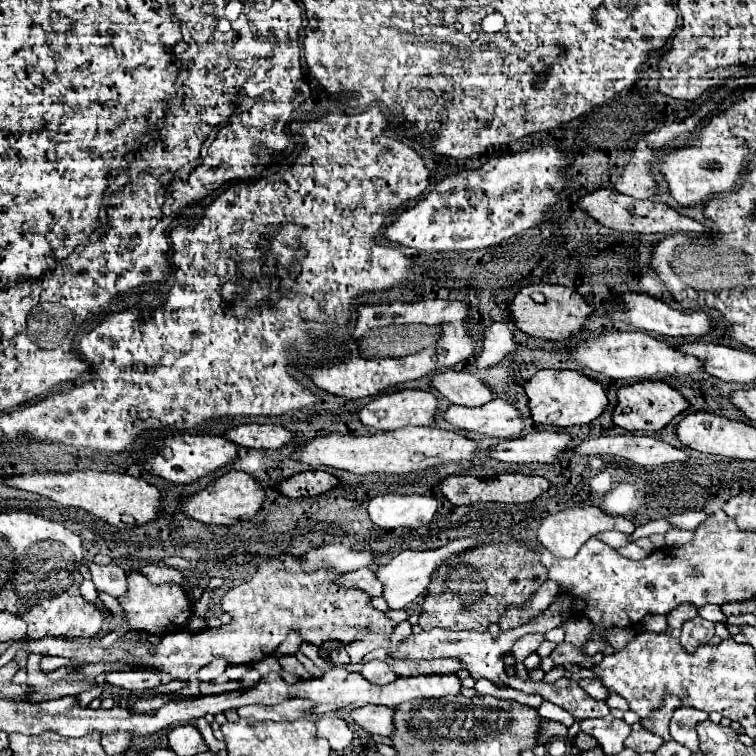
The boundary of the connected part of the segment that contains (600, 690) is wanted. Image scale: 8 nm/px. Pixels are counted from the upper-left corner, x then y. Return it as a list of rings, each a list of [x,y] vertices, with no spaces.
[[[583,679],[583,681],[579,681],[579,685],[581,685],[581,689],[585,689],[591,697],[595,697],[599,701],[605,701],[609,697],[609,691],[597,679]]]

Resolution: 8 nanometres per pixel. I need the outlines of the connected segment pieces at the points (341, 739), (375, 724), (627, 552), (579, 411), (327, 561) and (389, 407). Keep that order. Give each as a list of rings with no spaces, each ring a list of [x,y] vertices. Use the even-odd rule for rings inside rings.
[[[337,713],[323,715],[315,725],[317,725],[317,737],[327,739],[333,751],[341,751],[349,747],[353,741],[353,731],[341,717],[337,717]]]
[[[365,705],[351,711],[351,721],[357,723],[369,735],[387,737],[393,729],[393,709],[379,705]]]
[[[629,543],[629,545],[625,545],[625,547],[619,547],[619,549],[615,549],[621,557],[627,557],[627,559],[645,559],[647,557],[647,553],[641,549],[641,547],[637,547],[635,543]]]
[[[541,369],[525,383],[525,395],[529,397],[529,413],[537,425],[555,425],[555,427],[573,427],[587,425],[597,419],[607,407],[607,395],[601,383],[577,373],[577,371],[557,371]]]
[[[327,545],[303,555],[303,565],[305,571],[327,567],[327,569],[335,569],[337,573],[347,573],[347,571],[357,571],[361,567],[371,567],[373,553],[345,545]]]
[[[403,389],[379,395],[359,411],[359,421],[377,431],[393,431],[407,425],[431,425],[437,399],[429,391]]]

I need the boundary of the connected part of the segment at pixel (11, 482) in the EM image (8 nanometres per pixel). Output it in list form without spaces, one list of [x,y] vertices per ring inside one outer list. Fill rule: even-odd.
[[[39,471],[39,473],[25,473],[25,475],[13,475],[5,479],[5,485],[39,493],[43,497],[49,497],[65,507],[79,507],[85,509],[103,521],[115,525],[115,527],[125,527],[121,521],[121,515],[127,513],[135,519],[135,525],[145,525],[147,521],[155,519],[159,515],[159,505],[161,497],[157,487],[149,485],[143,479],[135,479],[131,475],[121,475],[121,473],[103,473],[103,471],[69,471],[69,473],[55,473],[55,471]]]

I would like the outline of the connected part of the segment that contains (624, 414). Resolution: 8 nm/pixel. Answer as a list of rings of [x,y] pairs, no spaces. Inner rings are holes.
[[[639,381],[617,389],[617,407],[613,409],[613,423],[625,431],[661,431],[673,417],[687,409],[687,399],[663,381]]]

